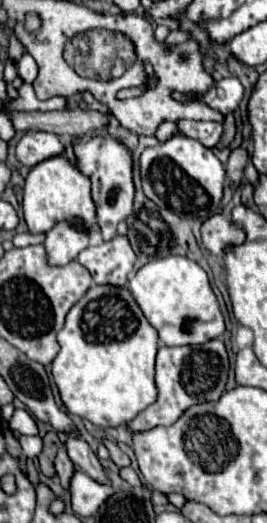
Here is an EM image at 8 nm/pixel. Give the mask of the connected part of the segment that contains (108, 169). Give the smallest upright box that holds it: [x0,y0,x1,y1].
[73,136,135,240]

